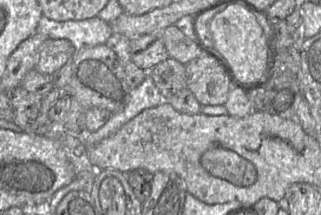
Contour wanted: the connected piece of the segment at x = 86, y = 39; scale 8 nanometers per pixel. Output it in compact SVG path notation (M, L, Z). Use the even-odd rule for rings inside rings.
M42 16L36 33L49 39L66 39L79 51L85 47L105 44L112 34L111 25L98 16L83 20L55 21Z

